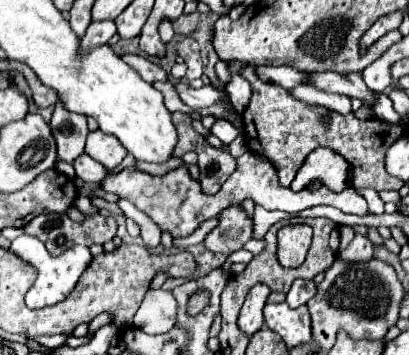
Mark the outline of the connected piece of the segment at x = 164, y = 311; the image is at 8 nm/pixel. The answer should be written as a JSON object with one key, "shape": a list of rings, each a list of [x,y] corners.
{"shape":[[[149,287],[141,307],[135,313],[133,325],[149,335],[167,333],[175,325],[175,311],[177,301],[169,291]]]}

